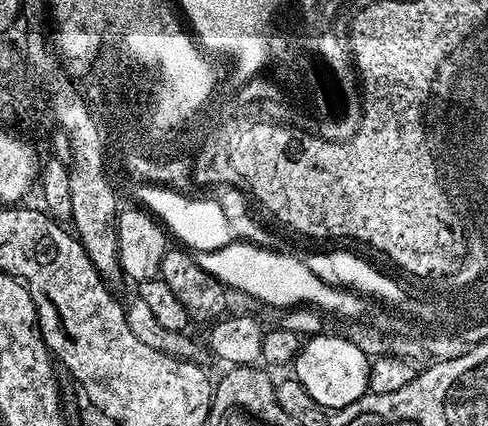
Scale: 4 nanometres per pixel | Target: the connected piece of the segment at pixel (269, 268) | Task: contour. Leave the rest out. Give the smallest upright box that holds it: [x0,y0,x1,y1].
[197,240,394,331]

